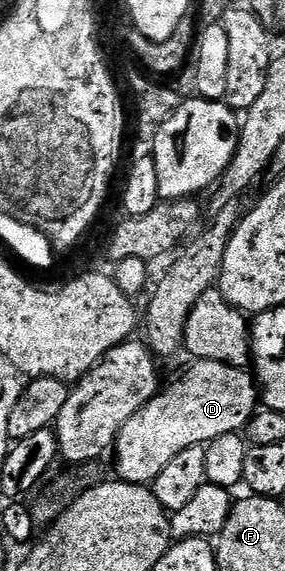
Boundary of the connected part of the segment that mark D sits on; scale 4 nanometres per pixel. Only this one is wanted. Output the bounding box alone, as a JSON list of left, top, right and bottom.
[117,360,259,485]

